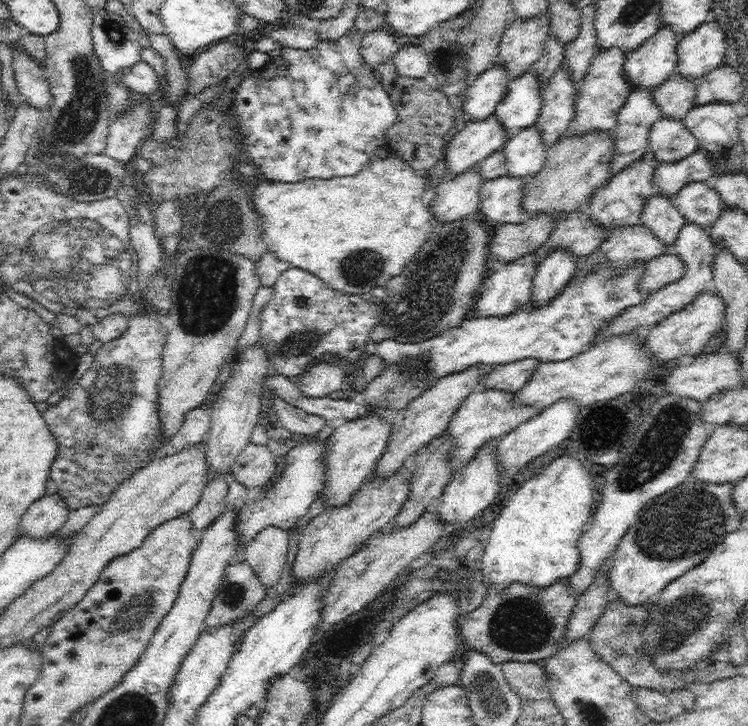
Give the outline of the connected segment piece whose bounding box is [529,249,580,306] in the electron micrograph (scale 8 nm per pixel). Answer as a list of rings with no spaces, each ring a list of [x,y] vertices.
[[[562,249],[546,254],[537,266],[529,304],[544,306],[554,296],[558,296],[562,288],[572,280],[579,262],[576,256]]]

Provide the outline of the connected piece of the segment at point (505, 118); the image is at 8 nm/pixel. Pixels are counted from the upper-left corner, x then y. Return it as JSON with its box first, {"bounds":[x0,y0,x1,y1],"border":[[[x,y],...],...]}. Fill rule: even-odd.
{"bounds":[495,68,543,138],"border":[[[532,68],[522,76],[508,80],[506,92],[495,108],[496,118],[505,128],[507,138],[535,124],[543,103],[541,92],[542,87]]]}

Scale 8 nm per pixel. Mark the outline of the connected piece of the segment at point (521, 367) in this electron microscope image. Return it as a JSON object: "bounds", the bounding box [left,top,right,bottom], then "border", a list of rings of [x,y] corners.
{"bounds":[480,358,538,393],"border":[[[526,358],[498,365],[484,376],[480,387],[517,393],[530,380],[538,363],[535,358]]]}

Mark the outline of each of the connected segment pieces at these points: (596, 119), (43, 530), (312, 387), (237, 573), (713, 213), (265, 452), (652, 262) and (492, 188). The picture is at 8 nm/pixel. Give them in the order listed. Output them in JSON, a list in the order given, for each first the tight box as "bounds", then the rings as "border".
[{"bounds":[571,46,633,134],"border":[[[612,46],[608,50],[599,50],[592,59],[586,76],[577,85],[577,95],[574,101],[575,115],[571,134],[584,134],[584,132],[610,132],[613,133],[617,128],[617,116],[620,108],[624,106],[626,98],[633,90],[633,86],[625,75],[624,65],[626,54],[621,48]]]},{"bounds":[17,493,70,540],"border":[[[58,493],[44,494],[42,498],[34,500],[22,515],[17,537],[25,534],[36,540],[48,538],[64,526],[69,512],[70,509]]]},{"bounds":[296,361,347,398],"border":[[[320,361],[296,379],[300,392],[308,398],[322,398],[336,390],[347,387],[346,373],[340,366]]]},{"bounds":[204,558,266,628],"border":[[[235,558],[226,567],[204,626],[214,628],[240,620],[262,605],[265,594],[266,587],[259,581],[254,569],[241,558]]]},{"bounds":[672,182,728,228],"border":[[[690,182],[672,198],[672,203],[687,222],[709,228],[728,208],[712,182]]]},{"bounds":[231,444,274,489],"border":[[[248,444],[236,456],[236,462],[232,466],[231,478],[244,484],[248,489],[256,486],[266,488],[273,476],[274,455],[262,444]]]},{"bounds":[638,251,685,293],"border":[[[669,251],[645,262],[645,268],[638,286],[641,292],[652,293],[667,284],[678,280],[685,271],[685,264],[680,256]]]},{"bounds":[479,176,530,227],"border":[[[505,176],[484,181],[480,190],[479,216],[492,227],[518,224],[530,218],[522,207],[524,179]]]}]

